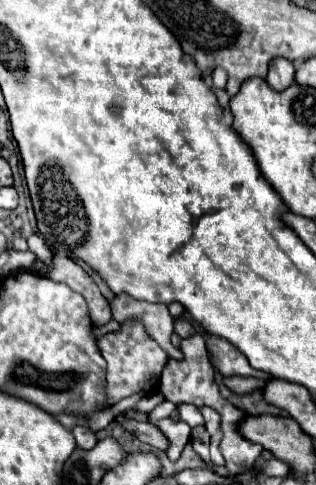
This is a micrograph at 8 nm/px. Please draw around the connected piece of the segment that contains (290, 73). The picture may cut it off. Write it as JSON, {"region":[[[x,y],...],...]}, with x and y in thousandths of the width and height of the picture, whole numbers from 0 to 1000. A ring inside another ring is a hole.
{"region":[[[873,120],[873,124],[861,124],[861,132],[854,132],[842,169],[848,169],[848,177],[867,181],[873,190],[892,190],[899,181],[911,181],[911,177],[930,173],[930,153],[937,153],[937,140],[930,140],[930,132],[924,132],[918,124]]]}

